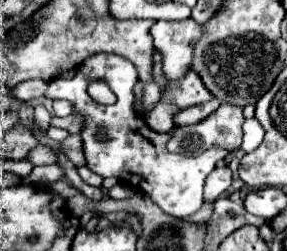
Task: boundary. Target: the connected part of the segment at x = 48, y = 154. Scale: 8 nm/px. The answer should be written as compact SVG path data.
M39 145L37 149L33 149L33 153L29 153L29 161L33 165L53 165L53 163L57 163L57 155L51 147Z

